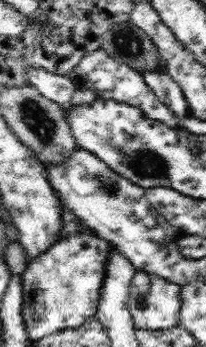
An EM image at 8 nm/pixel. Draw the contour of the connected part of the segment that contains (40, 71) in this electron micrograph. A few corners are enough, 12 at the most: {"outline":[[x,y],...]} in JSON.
{"outline":[[28,68],[28,82],[66,105],[77,91],[67,75]]}

